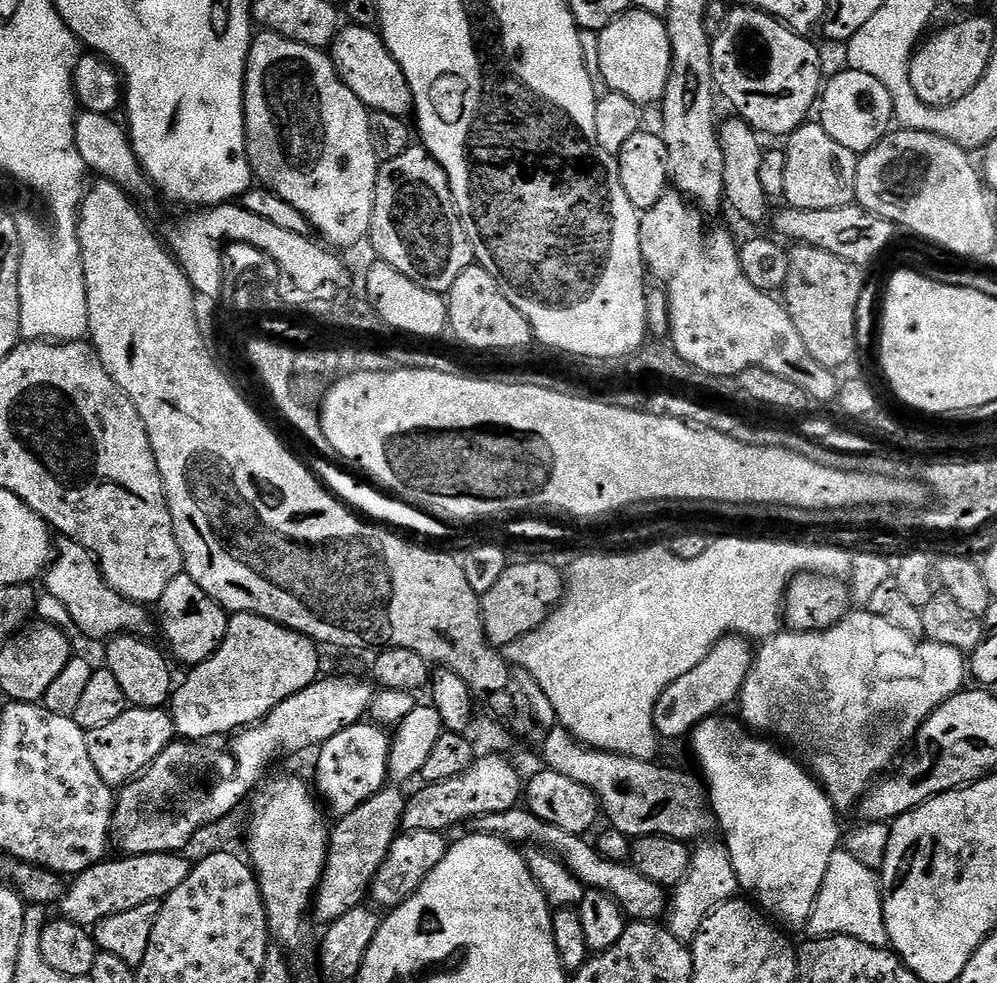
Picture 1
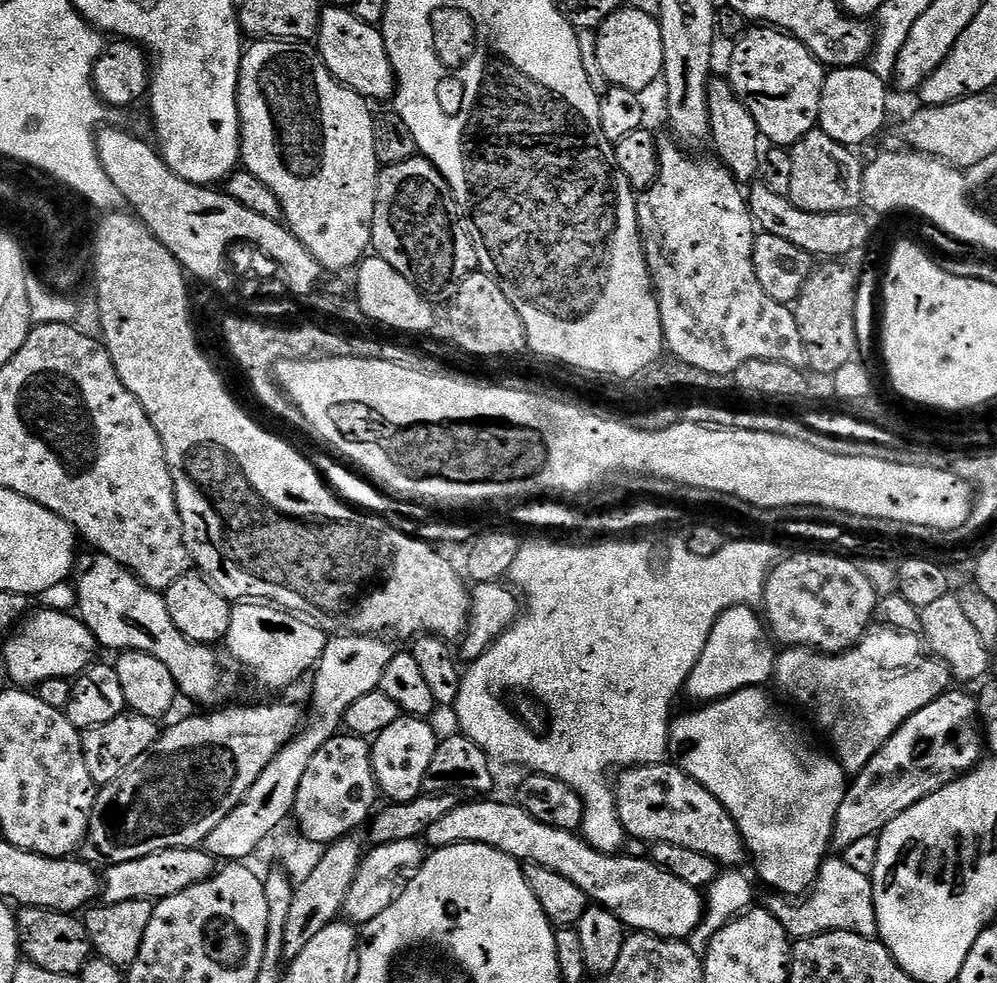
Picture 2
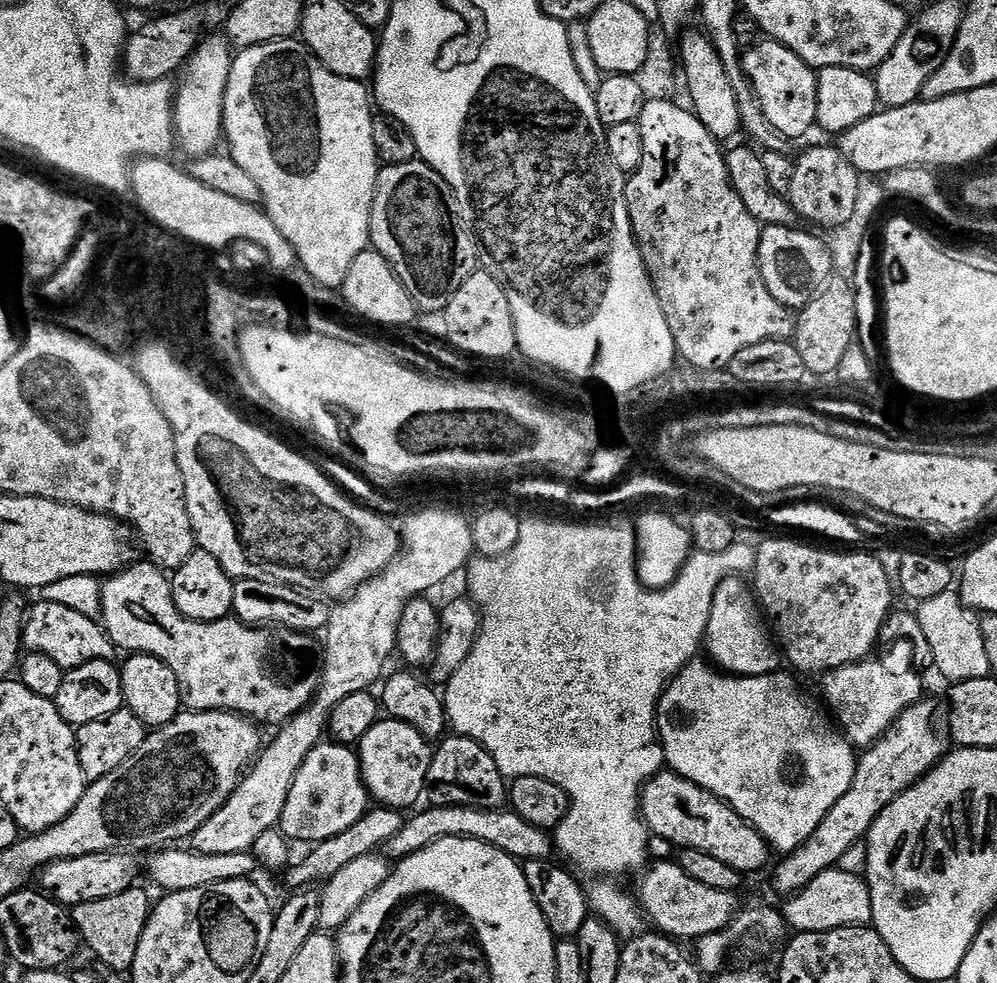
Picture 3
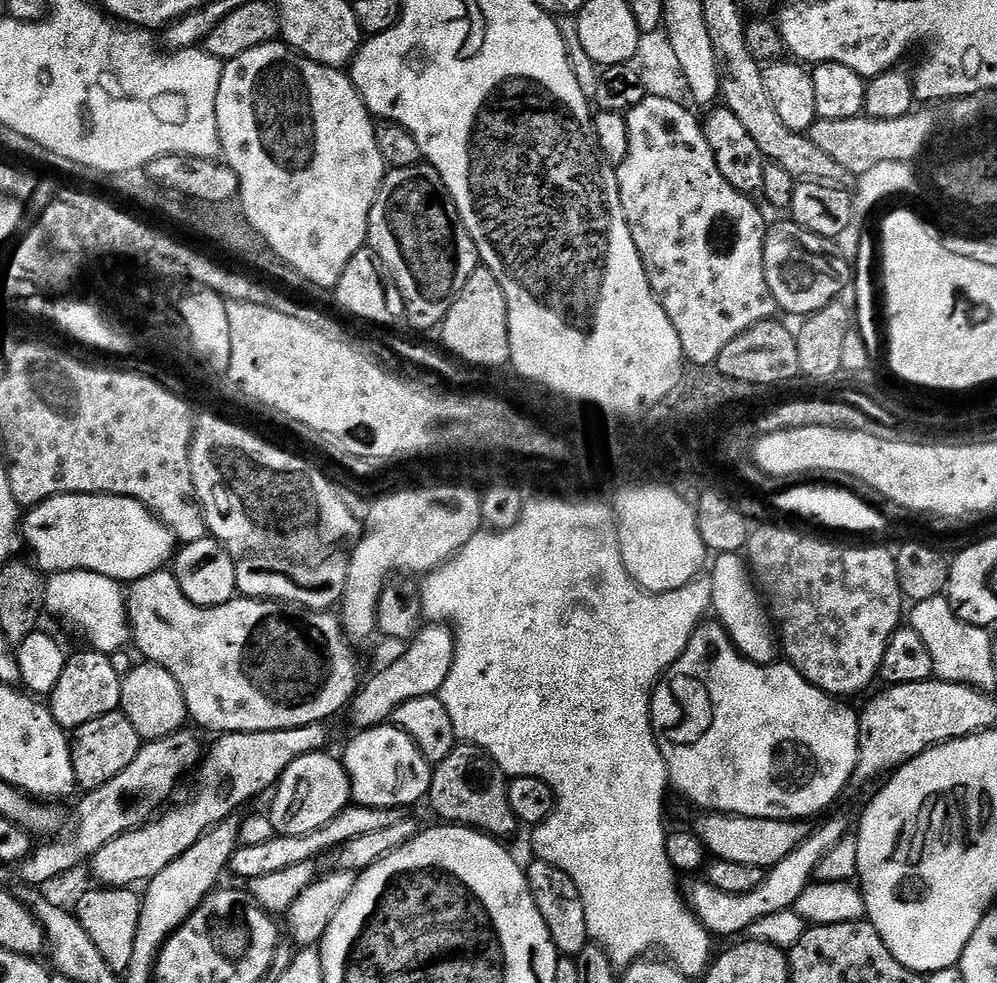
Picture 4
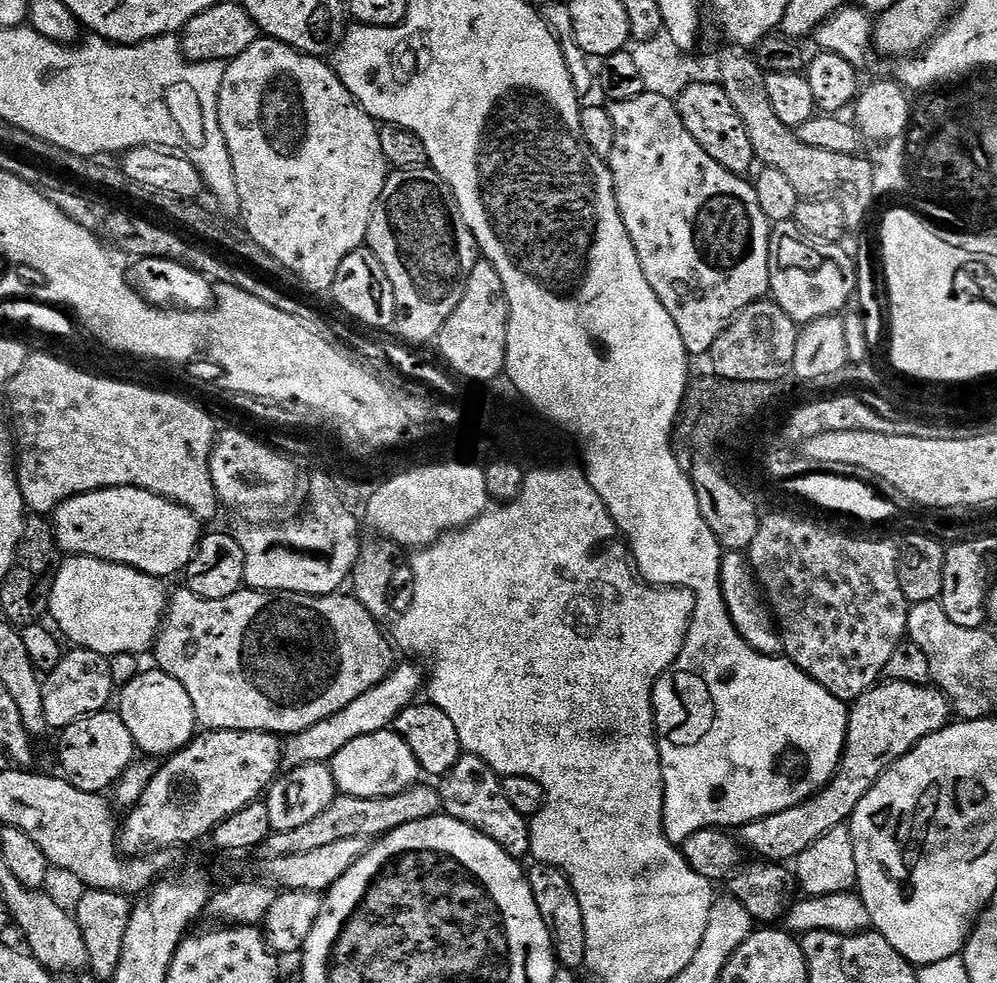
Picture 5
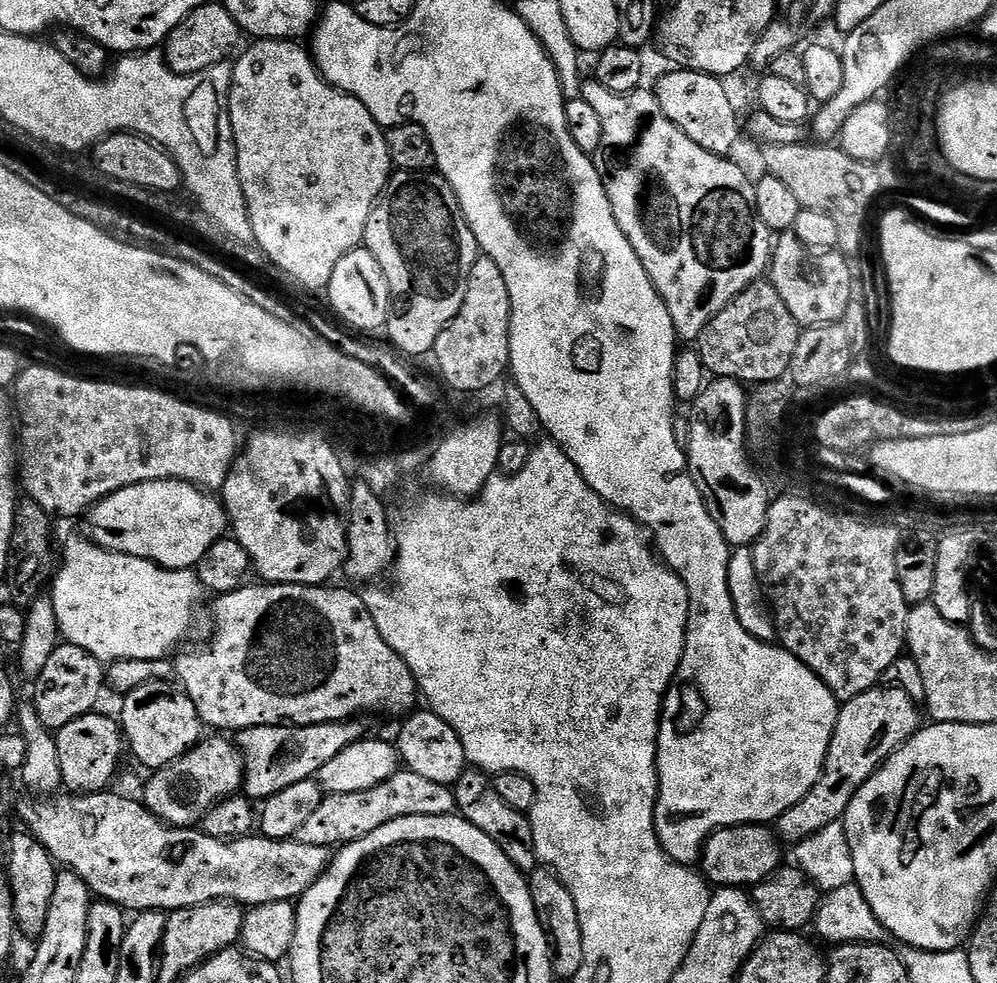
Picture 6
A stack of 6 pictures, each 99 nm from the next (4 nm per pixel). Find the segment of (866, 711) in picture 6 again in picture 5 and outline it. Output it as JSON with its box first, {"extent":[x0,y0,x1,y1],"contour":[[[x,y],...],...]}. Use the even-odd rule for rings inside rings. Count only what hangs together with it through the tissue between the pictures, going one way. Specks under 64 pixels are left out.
{"extent":[738,680,953,862],"contour":[[[893,680],[877,684],[851,705],[844,757],[826,787],[809,800],[802,801],[791,812],[770,814],[743,825],[738,832],[739,843],[756,855],[753,857],[764,862],[796,861],[818,838],[835,827],[847,825],[858,802],[866,798],[882,773],[898,762],[898,758],[914,750],[922,738],[947,728],[953,716],[948,699],[935,686]]]}

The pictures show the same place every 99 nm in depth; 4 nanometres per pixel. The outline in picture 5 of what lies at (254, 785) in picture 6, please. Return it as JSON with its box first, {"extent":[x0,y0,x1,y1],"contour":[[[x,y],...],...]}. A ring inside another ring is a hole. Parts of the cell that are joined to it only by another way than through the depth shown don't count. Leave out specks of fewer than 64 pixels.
{"extent":[282,663,426,769],"contour":[[[397,663],[385,680],[366,690],[366,694],[354,698],[346,710],[338,710],[338,714],[330,714],[330,718],[287,737],[282,744],[283,767],[289,769],[307,764],[328,764],[334,754],[338,754],[338,750],[344,749],[348,743],[354,742],[354,738],[366,738],[366,734],[389,731],[395,725],[398,714],[417,703],[419,696],[416,695],[419,692],[421,695],[426,684],[425,669],[419,663],[408,663],[412,664]]]}

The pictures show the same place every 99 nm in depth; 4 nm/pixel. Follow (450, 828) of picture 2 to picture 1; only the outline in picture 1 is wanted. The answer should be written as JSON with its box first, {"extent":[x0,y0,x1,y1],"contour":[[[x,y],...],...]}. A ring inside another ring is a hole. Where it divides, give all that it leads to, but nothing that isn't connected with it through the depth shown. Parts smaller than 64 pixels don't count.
{"extent":[471,806,670,922],"contour":[[[517,806],[510,810],[502,810],[500,814],[486,814],[482,818],[471,821],[471,831],[486,836],[497,836],[508,841],[513,846],[532,845],[539,846],[563,860],[564,865],[570,869],[584,884],[585,889],[605,892],[614,897],[624,909],[625,917],[636,922],[656,922],[669,911],[670,896],[661,884],[650,882],[631,863],[619,864],[602,858],[591,839],[566,834],[566,830],[558,830],[558,826],[550,826],[550,822],[542,822],[527,807]]]}

